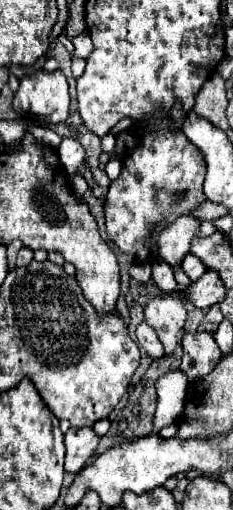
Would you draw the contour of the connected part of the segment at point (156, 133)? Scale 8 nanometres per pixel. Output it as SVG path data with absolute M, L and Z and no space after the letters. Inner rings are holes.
M143 120L141 122L141 142L139 146L123 158L123 170L121 176L111 182L105 202L105 222L107 222L107 234L109 238L119 246L121 252L131 254L137 262L153 262L153 246L159 232L169 226L175 218L189 214L197 204L205 202L205 194L201 192L203 180L205 180L205 158L203 154L191 144L183 132L173 134L169 130L171 120ZM179 194L185 194L185 202L177 200Z

